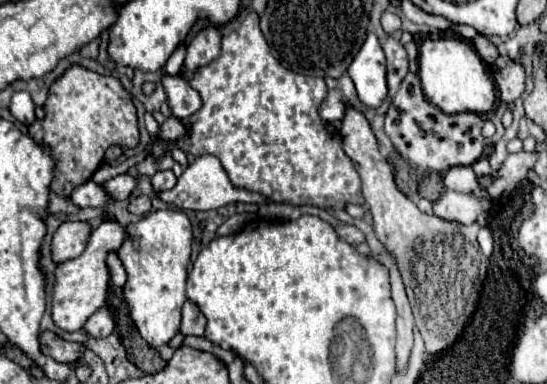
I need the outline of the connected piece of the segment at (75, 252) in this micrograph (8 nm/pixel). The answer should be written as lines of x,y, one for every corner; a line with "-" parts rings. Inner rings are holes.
61,223
51,241
51,259
55,263
65,263
69,259
79,257
87,245
89,233
91,229
87,223

